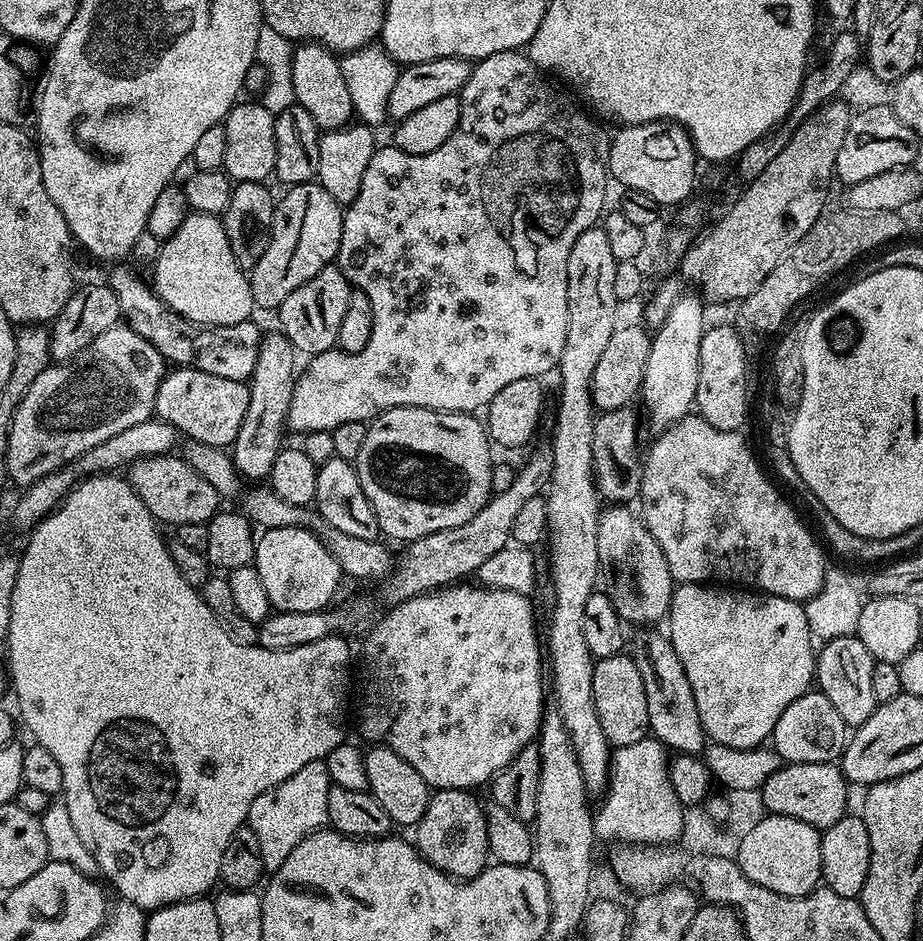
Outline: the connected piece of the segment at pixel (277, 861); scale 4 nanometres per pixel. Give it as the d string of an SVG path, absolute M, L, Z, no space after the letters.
M323 760L310 762L310 766L302 766L298 774L286 778L286 782L278 782L266 794L258 794L254 798L254 806L250 806L246 826L258 838L258 850L264 863L265 873L277 872L290 858L290 850L302 842L312 832L318 832L328 824L328 807L326 797L332 789L332 779L326 770Z

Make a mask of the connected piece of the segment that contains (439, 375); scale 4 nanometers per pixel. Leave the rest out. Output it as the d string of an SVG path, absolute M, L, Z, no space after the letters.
M517 50L517 51L514 51L514 52L499 52L499 53L498 53L498 54L490 54L490 55L489 55L489 56L488 56L488 57L486 57L486 58L485 58L485 60L482 60L482 61L479 61L479 63L477 63L477 64L476 64L476 65L475 65L475 67L473 67L473 69L472 69L472 73L471 73L471 74L470 74L470 78L469 78L469 79L468 79L468 81L467 81L467 82L466 82L466 86L465 86L465 87L464 87L464 89L462 89L462 91L460 91L460 92L459 92L459 94L458 94L458 95L459 95L459 97L460 97L460 117L459 117L459 118L458 118L458 126L457 126L457 127L456 127L456 129L455 129L455 130L454 130L454 134L450 134L450 138L446 138L446 142L442 142L442 146L438 146L438 150L430 150L430 154L418 154L418 155L417 155L417 156L415 156L415 155L414 155L414 154L406 154L406 153L405 153L405 152L403 152L403 151L402 151L402 149L401 149L401 148L397 148L397 147L395 147L395 146L389 146L389 148L384 148L384 146L380 146L380 147L377 147L377 149L376 149L376 151L375 151L375 152L373 152L373 154L372 154L372 157L371 157L371 158L370 158L370 166L366 166L366 174L365 174L365 175L364 175L364 177L362 177L362 190L358 190L358 198L354 198L354 202L353 202L353 203L352 203L352 204L349 204L349 205L347 205L347 208L346 208L346 211L345 211L345 214L344 214L344 225L343 225L343 226L342 226L342 242L341 242L341 243L340 243L340 245L339 245L339 246L338 246L338 254L337 254L337 255L336 255L336 259L335 259L335 263L336 263L336 264L337 264L337 265L338 265L338 267L339 267L339 268L340 268L340 269L341 269L341 270L342 270L342 274L343 274L343 275L344 275L344 277L345 277L345 278L346 278L346 279L348 279L348 282L349 282L349 284L351 284L351 285L352 285L352 287L353 287L353 289L355 289L355 291L358 291L358 292L361 292L361 293L362 293L362 294L366 294L366 298L370 298L370 310L374 310L374 326L373 326L373 327L372 327L372 329L371 329L371 330L370 330L370 342L366 342L366 350L362 350L362 351L361 351L361 352L346 352L346 353L343 353L343 354L340 354L340 355L337 355L337 357L338 357L338 358L337 358L337 360L328 360L328 359L332 359L332 358L325 358L325 357L324 357L324 356L323 356L323 355L320 355L320 354L316 354L316 355L313 355L313 356L312 356L312 357L311 357L311 359L309 359L309 360L312 360L312 361L310 361L310 362L309 362L309 364L308 364L308 365L306 365L306 366L305 366L305 368L304 368L304 365L303 365L303 368L302 368L302 371L301 371L301 372L300 372L300 373L299 373L299 375L297 375L297 378L296 378L296 385L295 385L295 386L294 386L294 394L293 394L293 395L292 395L292 397L291 397L291 398L290 398L290 410L289 410L289 411L288 411L288 423L287 423L287 427L288 427L288 428L289 428L289 429L291 429L291 431L292 431L292 428L293 428L293 430L294 430L294 431L296 431L296 432L297 432L297 434L303 434L303 433L305 433L305 432L331 432L331 431L332 431L332 429L334 429L334 428L337 428L337 427L338 427L338 426L342 426L342 422L358 422L358 421L359 421L359 420L363 420L363 421L365 421L365 422L371 422L371 421L373 421L373 420L375 420L375 419L376 419L376 417L377 417L377 416L379 416L379 415L380 415L380 413L382 413L382 412L386 412L386 411L388 411L388 409L390 409L390 408L429 408L429 409L430 409L430 410L434 410L434 411L435 411L435 412L467 412L467 413L469 413L469 414L476 414L476 413L479 413L479 411L478 411L478 410L479 410L479 408L480 408L480 411L481 411L481 410L484 410L484 409L487 409L487 406L488 406L488 404L489 404L489 402L491 402L491 401L492 401L492 399L493 399L493 398L494 398L494 394L498 394L498 390L502 390L502 389L504 389L504 388L505 388L505 387L506 387L506 385L508 385L508 383L509 383L509 382L518 382L518 378L544 378L544 375L546 375L546 374L547 374L547 372L548 372L548 371L550 371L550 370L551 370L551 368L552 368L552 371L553 371L553 369L555 369L555 368L556 368L556 367L557 367L557 365L559 365L559 362L560 362L560 359L561 359L561 358L562 358L562 346L566 346L566 318L567 318L567 317L568 317L568 299L567 299L567 298L566 298L566 266L567 266L567 265L568 265L568 263L569 263L569 262L570 262L570 250L571 250L571 248L573 248L573 247L574 247L574 242L578 242L578 234L582 234L582 233L583 233L583 232L584 232L584 231L585 231L585 230L587 230L587 229L588 229L588 228L590 228L590 227L593 227L593 225L595 225L595 224L596 224L596 223L597 223L597 221L599 221L599 220L600 220L600 219L601 219L601 217L603 217L603 216L604 216L604 215L605 215L605 212L606 212L606 207L605 207L605 208L604 208L604 199L606 199L606 198L607 198L607 196L608 196L608 184L609 184L609 185L610 185L610 173L609 173L609 171L608 171L608 146L609 146L609 143L610 143L610 136L609 136L609 133L607 133L607 134L606 134L606 133L604 133L604 132L603 132L603 130L602 130L602 129L600 129L600 128L599 128L599 126L598 126L598 125L596 125L596 124L595 124L595 122L596 122L596 123L597 123L597 121L596 121L596 120L595 120L595 119L593 119L593 117L592 117L592 116L591 116L591 115L589 115L589 113L588 113L588 112L587 112L587 111L585 111L585 109L584 109L584 108L583 108L583 107L580 107L580 108L581 108L581 109L580 109L580 108L575 108L575 106L574 106L574 105L572 105L572 104L571 104L571 102L570 102L570 101L568 101L568 100L567 100L567 98L566 98L566 97L564 97L564 96L563 96L563 94L562 94L562 93L560 93L560 92L559 92L559 90L558 90L558 89L556 89L556 88L555 88L555 86L556 86L556 87L557 87L557 85L556 85L556 84L555 84L555 83L552 83L552 84L553 84L553 85L552 85L552 84L547 84L547 82L546 82L546 81L544 81L544 80L547 80L547 79L546 79L546 76L545 76L545 73L543 73L543 72L541 72L541 71L540 71L540 69L539 69L539 68L537 68L537 67L536 67L536 65L535 65L535 64L533 64L533 63L532 63L532 61L531 61L531 59L529 59L529 57L528 57L528 56L527 56L527 55L525 55L525 53L524 53L524 52L523 52L523 51L520 51L520 50Z

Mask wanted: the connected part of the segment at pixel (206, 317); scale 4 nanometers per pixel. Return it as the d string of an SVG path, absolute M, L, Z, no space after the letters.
M192 212L169 240L159 245L151 283L164 303L197 326L230 326L253 315L252 281L238 266L221 217Z

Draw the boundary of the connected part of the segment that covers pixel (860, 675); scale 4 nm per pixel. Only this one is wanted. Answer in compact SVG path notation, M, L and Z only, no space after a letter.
M859 635L843 636L827 641L819 649L816 657L815 683L819 691L830 698L830 706L838 710L845 726L858 726L870 718L870 714L876 709L876 699L870 674L872 673L873 659L870 650L862 646Z

